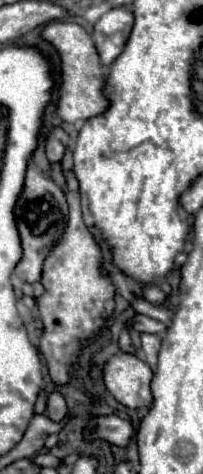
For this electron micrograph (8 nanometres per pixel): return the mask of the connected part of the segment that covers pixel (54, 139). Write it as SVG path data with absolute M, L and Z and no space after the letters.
M56 127L50 135L48 135L48 141L46 141L46 155L48 155L48 161L50 163L60 163L62 157L64 157L64 151L70 143L70 137L68 133L62 129L62 127Z

